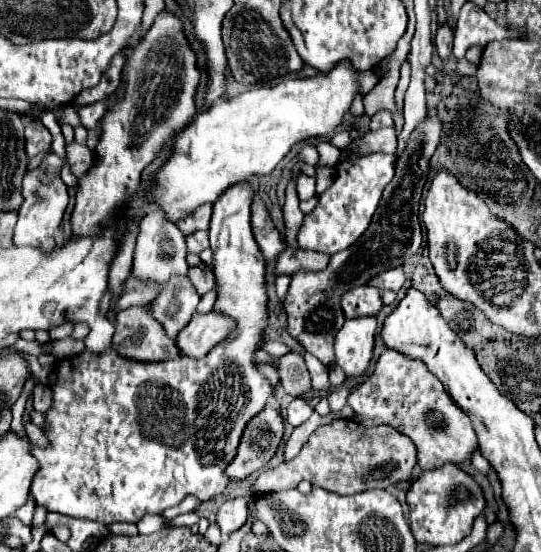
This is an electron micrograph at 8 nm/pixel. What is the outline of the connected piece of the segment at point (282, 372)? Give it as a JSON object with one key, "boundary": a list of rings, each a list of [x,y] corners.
{"boundary":[[[255,350],[253,356],[255,356],[255,362],[263,362],[263,364],[269,362],[275,366],[275,370],[279,374],[279,382],[287,394],[301,396],[303,392],[307,392],[311,388],[311,376],[307,372],[303,356],[299,356],[295,352],[287,352],[285,356],[273,358],[265,350]]]}

